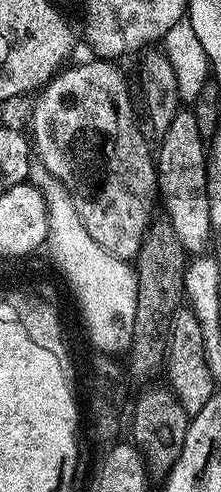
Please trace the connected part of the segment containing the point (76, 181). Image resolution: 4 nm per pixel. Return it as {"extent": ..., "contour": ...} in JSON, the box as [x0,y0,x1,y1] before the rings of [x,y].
{"extent":[31,57,158,261],"contour":[[[96,57],[90,58],[90,60],[90,63],[81,63],[78,67],[66,66],[64,69],[58,70],[55,77],[49,79],[44,84],[44,87],[39,93],[41,97],[33,109],[31,145],[35,150],[36,156],[38,153],[46,169],[53,174],[50,176],[62,181],[71,188],[73,204],[76,205],[79,217],[83,221],[83,229],[87,229],[87,233],[91,233],[91,241],[95,241],[103,249],[107,249],[107,253],[111,253],[115,257],[126,261],[133,261],[136,260],[139,249],[143,245],[150,223],[154,222],[155,219],[155,215],[153,215],[153,203],[155,207],[155,200],[158,198],[155,155],[152,150],[149,152],[149,143],[145,140],[146,132],[144,130],[141,132],[137,128],[136,121],[133,120],[133,103],[129,100],[129,89],[125,85],[125,79],[121,76],[120,69],[117,68],[118,64],[108,59],[99,59]]]}

